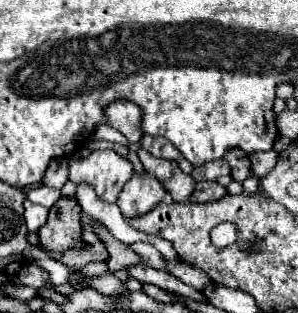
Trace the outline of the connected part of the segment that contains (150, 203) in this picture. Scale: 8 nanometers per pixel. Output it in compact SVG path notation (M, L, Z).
M134 173L120 191L116 205L124 217L138 217L164 201L166 189L152 173Z

